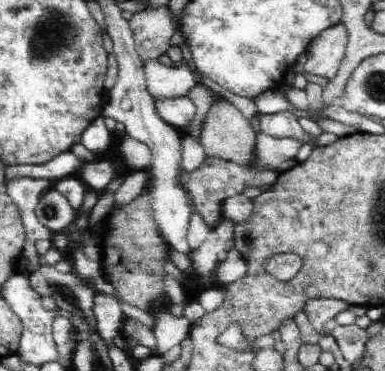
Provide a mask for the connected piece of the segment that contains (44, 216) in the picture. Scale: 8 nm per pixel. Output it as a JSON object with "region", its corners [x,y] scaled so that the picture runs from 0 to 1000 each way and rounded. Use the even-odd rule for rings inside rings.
{"region":[[[143,507],[119,515],[94,553],[96,590],[132,623],[169,623],[203,582],[182,542],[161,528]]]}

